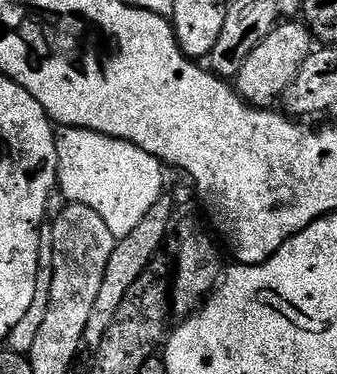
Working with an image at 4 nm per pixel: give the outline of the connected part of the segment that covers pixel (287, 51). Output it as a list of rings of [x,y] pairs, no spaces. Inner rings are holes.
[[[279,23],[262,42],[248,55],[244,67],[240,67],[237,77],[232,84],[244,101],[253,105],[255,109],[270,109],[281,98],[284,90],[296,79],[300,67],[312,52],[312,38],[310,30],[305,24]],[[286,24],[286,25],[285,25]]]

